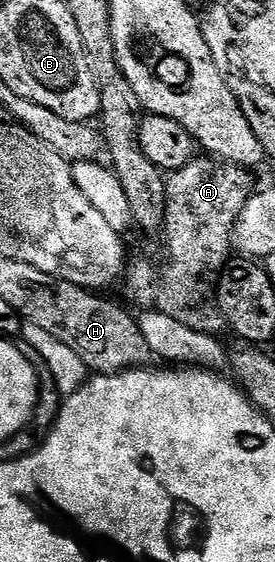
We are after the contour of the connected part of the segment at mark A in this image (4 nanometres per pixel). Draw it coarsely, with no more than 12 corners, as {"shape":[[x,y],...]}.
{"shape":[[196,158],[167,182],[168,260],[140,309],[222,337],[219,275],[252,173]]}

